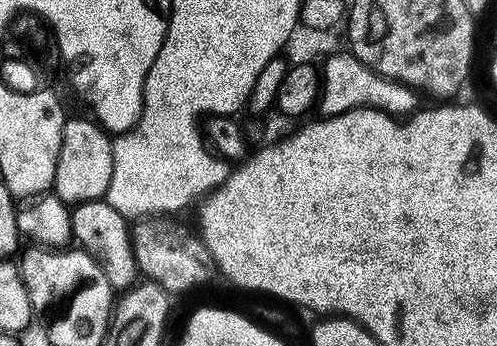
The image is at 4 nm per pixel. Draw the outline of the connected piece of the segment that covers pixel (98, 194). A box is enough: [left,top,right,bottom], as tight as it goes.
[53,119,114,206]

